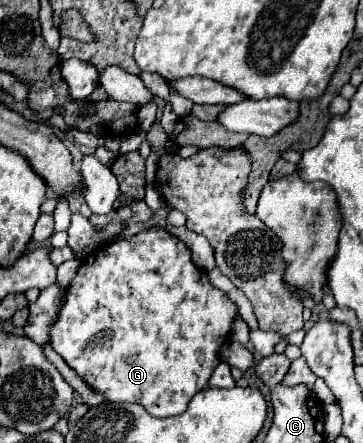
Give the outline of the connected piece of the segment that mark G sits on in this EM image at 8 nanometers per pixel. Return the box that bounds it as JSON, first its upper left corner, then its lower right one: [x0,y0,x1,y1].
[51,228,237,418]

